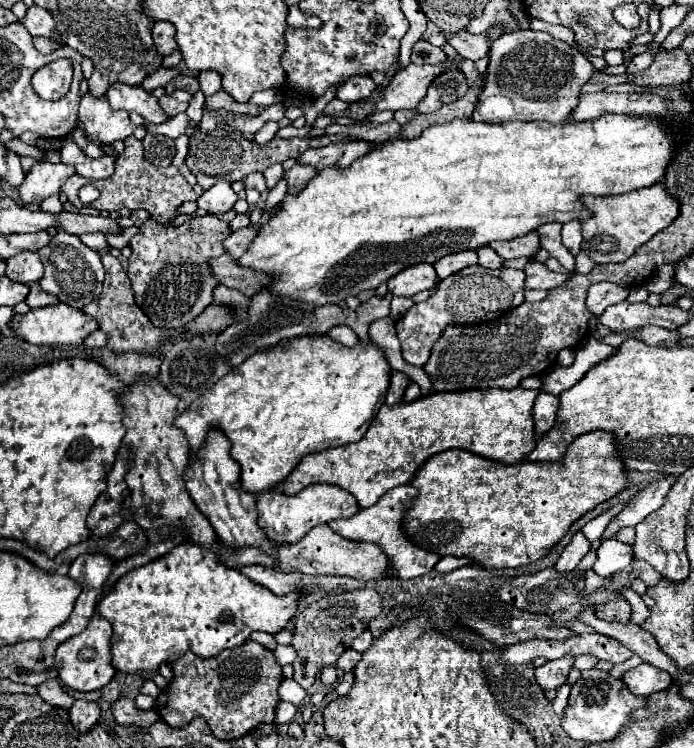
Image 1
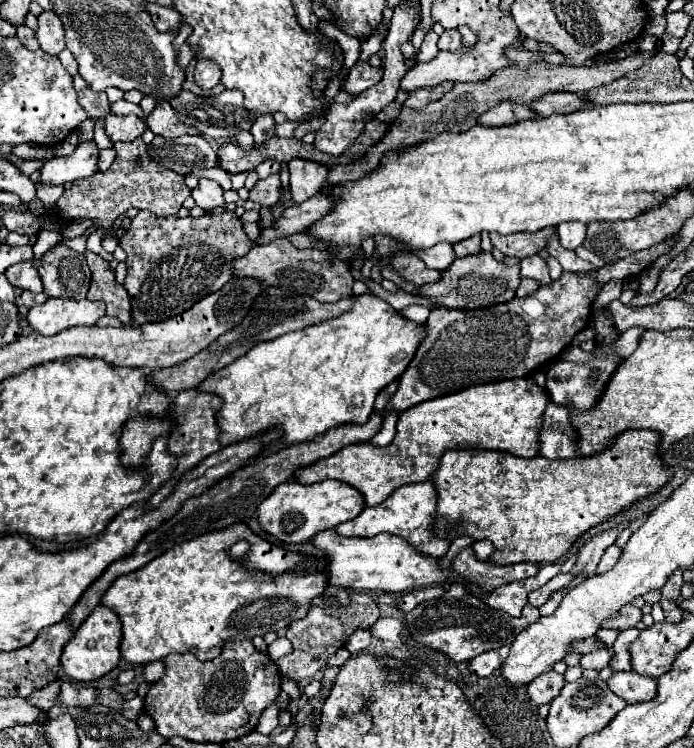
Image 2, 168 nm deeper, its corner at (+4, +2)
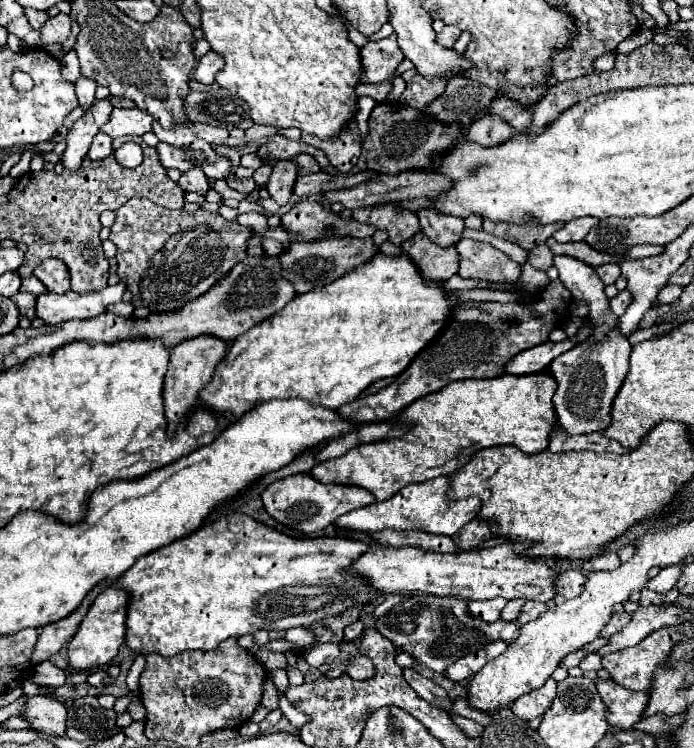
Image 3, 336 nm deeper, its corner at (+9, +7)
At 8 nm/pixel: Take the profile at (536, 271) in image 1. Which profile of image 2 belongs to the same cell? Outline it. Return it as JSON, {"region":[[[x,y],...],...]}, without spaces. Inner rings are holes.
{"region":[[[532,255],[532,257],[526,257],[522,263],[520,263],[520,273],[522,277],[530,277],[530,279],[536,279],[540,285],[548,285],[552,279],[548,275],[548,265],[546,261],[540,257],[540,255]]]}

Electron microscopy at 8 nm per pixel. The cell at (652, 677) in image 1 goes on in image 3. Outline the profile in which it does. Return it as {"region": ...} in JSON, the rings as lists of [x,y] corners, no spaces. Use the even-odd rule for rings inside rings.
{"region":[[[599,680],[597,692],[607,704],[607,722],[611,728],[631,730],[633,724],[641,720],[643,708],[647,708],[649,694],[647,692],[633,692],[627,690],[613,680]]]}

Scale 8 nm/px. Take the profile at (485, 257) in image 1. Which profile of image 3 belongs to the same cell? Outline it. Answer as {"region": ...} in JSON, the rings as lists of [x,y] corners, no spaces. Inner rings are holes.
{"region":[[[421,208],[415,212],[421,224],[421,230],[429,240],[435,240],[439,246],[451,246],[461,240],[463,218],[459,216],[439,216],[433,208]]]}

